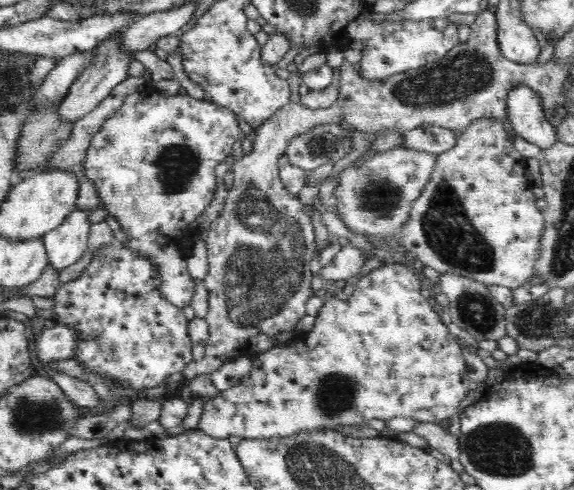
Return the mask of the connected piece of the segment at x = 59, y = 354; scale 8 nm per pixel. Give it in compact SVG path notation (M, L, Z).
M64 324L44 329L32 344L34 362L72 360L78 356L81 332Z

